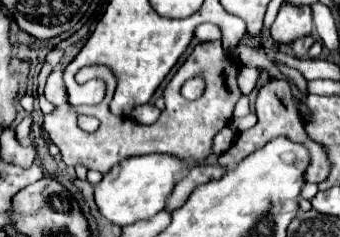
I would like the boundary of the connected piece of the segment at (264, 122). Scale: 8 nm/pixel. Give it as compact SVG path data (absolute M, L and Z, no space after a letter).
M271 80L267 82L261 90L259 90L259 96L257 96L257 104L255 104L255 110L257 110L257 124L245 132L239 132L235 142L231 144L231 148L227 152L223 152L217 162L221 166L227 166L227 168L233 168L237 166L245 156L249 156L251 152L263 148L271 138L275 136L287 136L307 148L311 148L311 142L313 138L309 138L309 134L305 134L305 124L303 124L303 116L299 114L299 108L297 104L293 102L293 94L291 94L291 84L287 80Z

